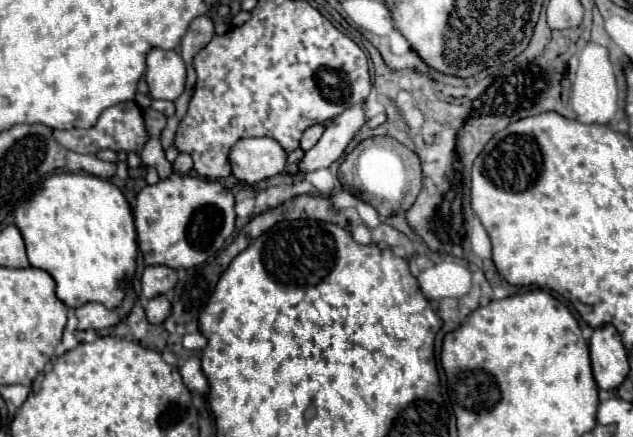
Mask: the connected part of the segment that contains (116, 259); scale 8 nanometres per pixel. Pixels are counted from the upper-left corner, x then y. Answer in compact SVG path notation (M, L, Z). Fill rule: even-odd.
M88 173L50 175L42 189L16 209L16 225L26 241L26 251L32 267L48 271L56 281L56 295L68 307L86 303L102 303L106 309L116 309L126 297L126 289L136 275L138 241L132 209L122 191L110 181Z

